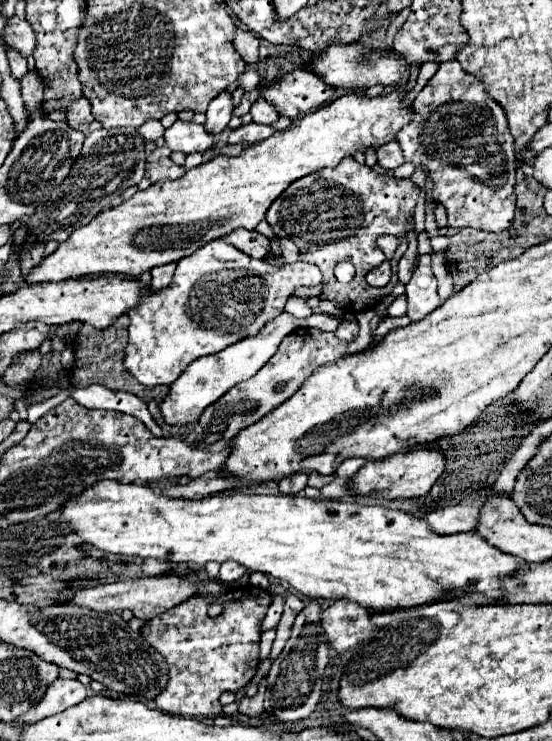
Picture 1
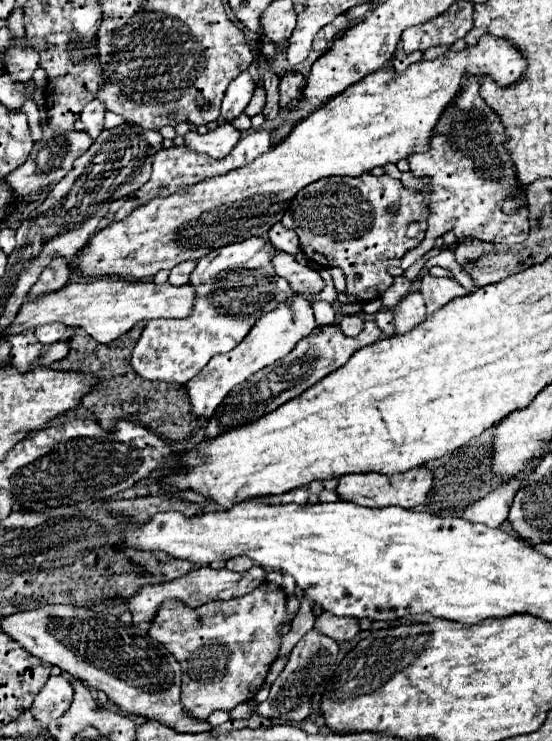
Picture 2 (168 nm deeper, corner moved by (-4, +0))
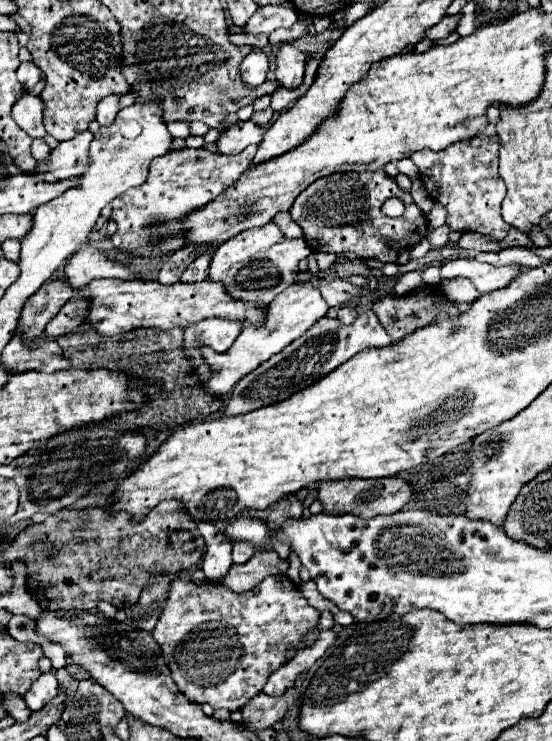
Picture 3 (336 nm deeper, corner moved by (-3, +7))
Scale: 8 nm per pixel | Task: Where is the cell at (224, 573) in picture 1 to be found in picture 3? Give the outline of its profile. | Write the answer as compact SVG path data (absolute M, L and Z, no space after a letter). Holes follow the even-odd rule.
M247 542L233 544L233 562L235 564L245 564L253 554L255 554L255 548L251 544L247 544Z

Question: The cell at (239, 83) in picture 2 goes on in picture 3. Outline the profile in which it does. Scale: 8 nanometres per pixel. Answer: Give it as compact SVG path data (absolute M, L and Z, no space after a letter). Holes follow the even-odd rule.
M253 50L243 62L241 62L241 80L249 88L259 88L259 84L265 82L269 72L269 56L261 50Z

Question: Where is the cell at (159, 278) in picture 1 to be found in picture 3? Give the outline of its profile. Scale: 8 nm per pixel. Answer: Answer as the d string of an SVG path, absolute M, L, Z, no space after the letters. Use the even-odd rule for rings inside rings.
M201 254L197 260L193 260L181 274L181 282L201 282L207 278L207 268L211 262L211 254Z

